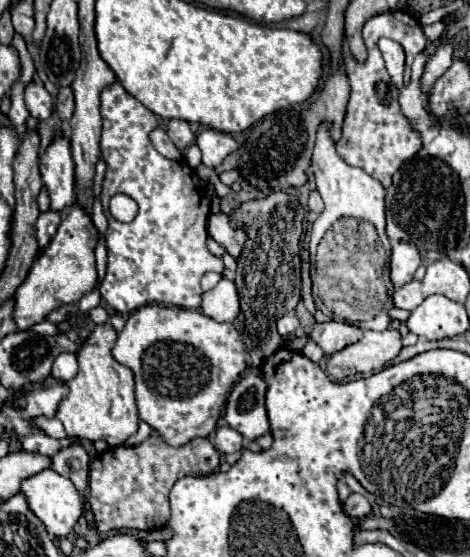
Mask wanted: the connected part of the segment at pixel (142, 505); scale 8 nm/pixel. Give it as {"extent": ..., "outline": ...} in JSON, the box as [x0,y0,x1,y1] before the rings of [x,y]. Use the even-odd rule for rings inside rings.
{"extent":[90,434,220,532],"outline":[[[160,434],[148,436],[138,446],[114,446],[96,456],[90,464],[90,496],[98,532],[110,530],[158,530],[170,520],[168,492],[176,480],[196,474],[212,474],[220,454],[208,438],[194,438],[184,446],[170,446]]]}

